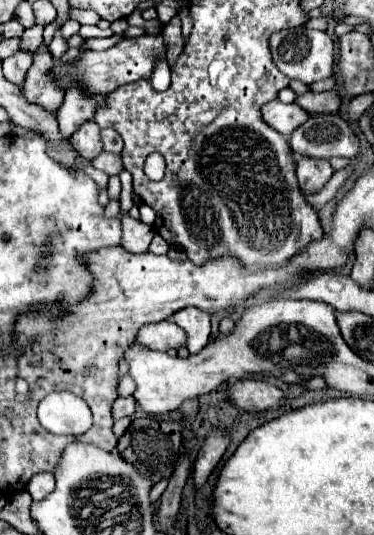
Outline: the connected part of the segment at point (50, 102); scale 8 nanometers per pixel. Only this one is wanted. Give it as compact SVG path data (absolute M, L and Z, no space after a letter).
M43 48L41 52L35 54L33 66L29 68L25 82L23 82L23 94L31 104L37 104L41 108L45 108L47 112L57 112L57 108L61 106L63 100L63 90L57 88L51 78L49 78L49 70L53 68L53 58L49 54L47 48Z

